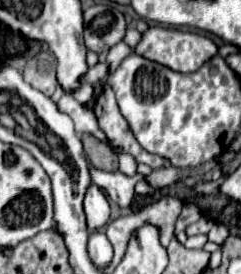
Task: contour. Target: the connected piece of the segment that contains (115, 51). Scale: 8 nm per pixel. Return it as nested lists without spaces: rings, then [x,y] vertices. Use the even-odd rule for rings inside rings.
[[[121,41],[121,43],[117,43],[115,47],[111,47],[109,49],[109,53],[107,53],[107,65],[109,65],[109,75],[115,71],[115,67],[127,57],[131,53],[131,47],[125,43],[125,41]]]

